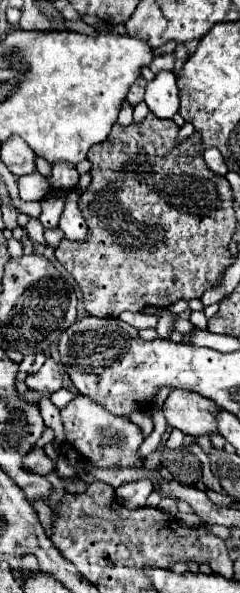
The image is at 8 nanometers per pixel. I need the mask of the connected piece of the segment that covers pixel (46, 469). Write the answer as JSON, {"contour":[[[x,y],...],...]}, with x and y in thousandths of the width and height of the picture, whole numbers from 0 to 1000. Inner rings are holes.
{"contour":[[[142,754],[142,757],[108,767],[108,774],[100,774],[100,788],[125,791],[125,794],[142,794],[142,798],[200,801],[208,794],[225,794],[233,781],[225,781],[225,774],[208,774],[208,771],[192,767],[192,761],[183,761],[175,754]]]}

